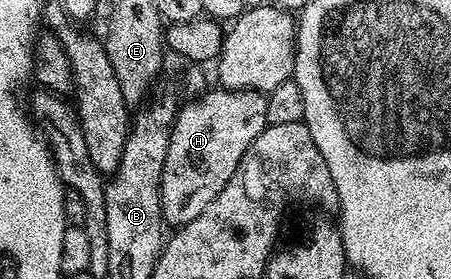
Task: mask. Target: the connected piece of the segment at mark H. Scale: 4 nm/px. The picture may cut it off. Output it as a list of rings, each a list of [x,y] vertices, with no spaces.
[[[207,89],[198,99],[183,102],[177,108],[174,125],[170,129],[170,140],[166,150],[166,160],[162,170],[162,218],[171,228],[177,229],[183,223],[190,223],[232,181],[248,145],[260,137],[267,127],[266,95],[261,91],[228,91]]]

